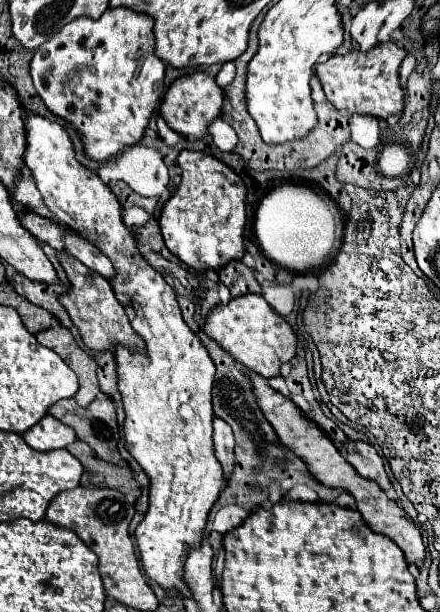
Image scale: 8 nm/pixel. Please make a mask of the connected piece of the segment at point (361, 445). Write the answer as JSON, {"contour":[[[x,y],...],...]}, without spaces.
{"contour":[[[348,440],[342,444],[342,454],[344,458],[356,468],[356,472],[362,476],[362,478],[368,478],[368,480],[374,480],[378,482],[378,486],[392,498],[396,500],[396,492],[386,476],[386,470],[384,470],[384,462],[382,458],[378,456],[378,452],[374,450],[372,444],[368,442],[362,442],[362,440]]]}

